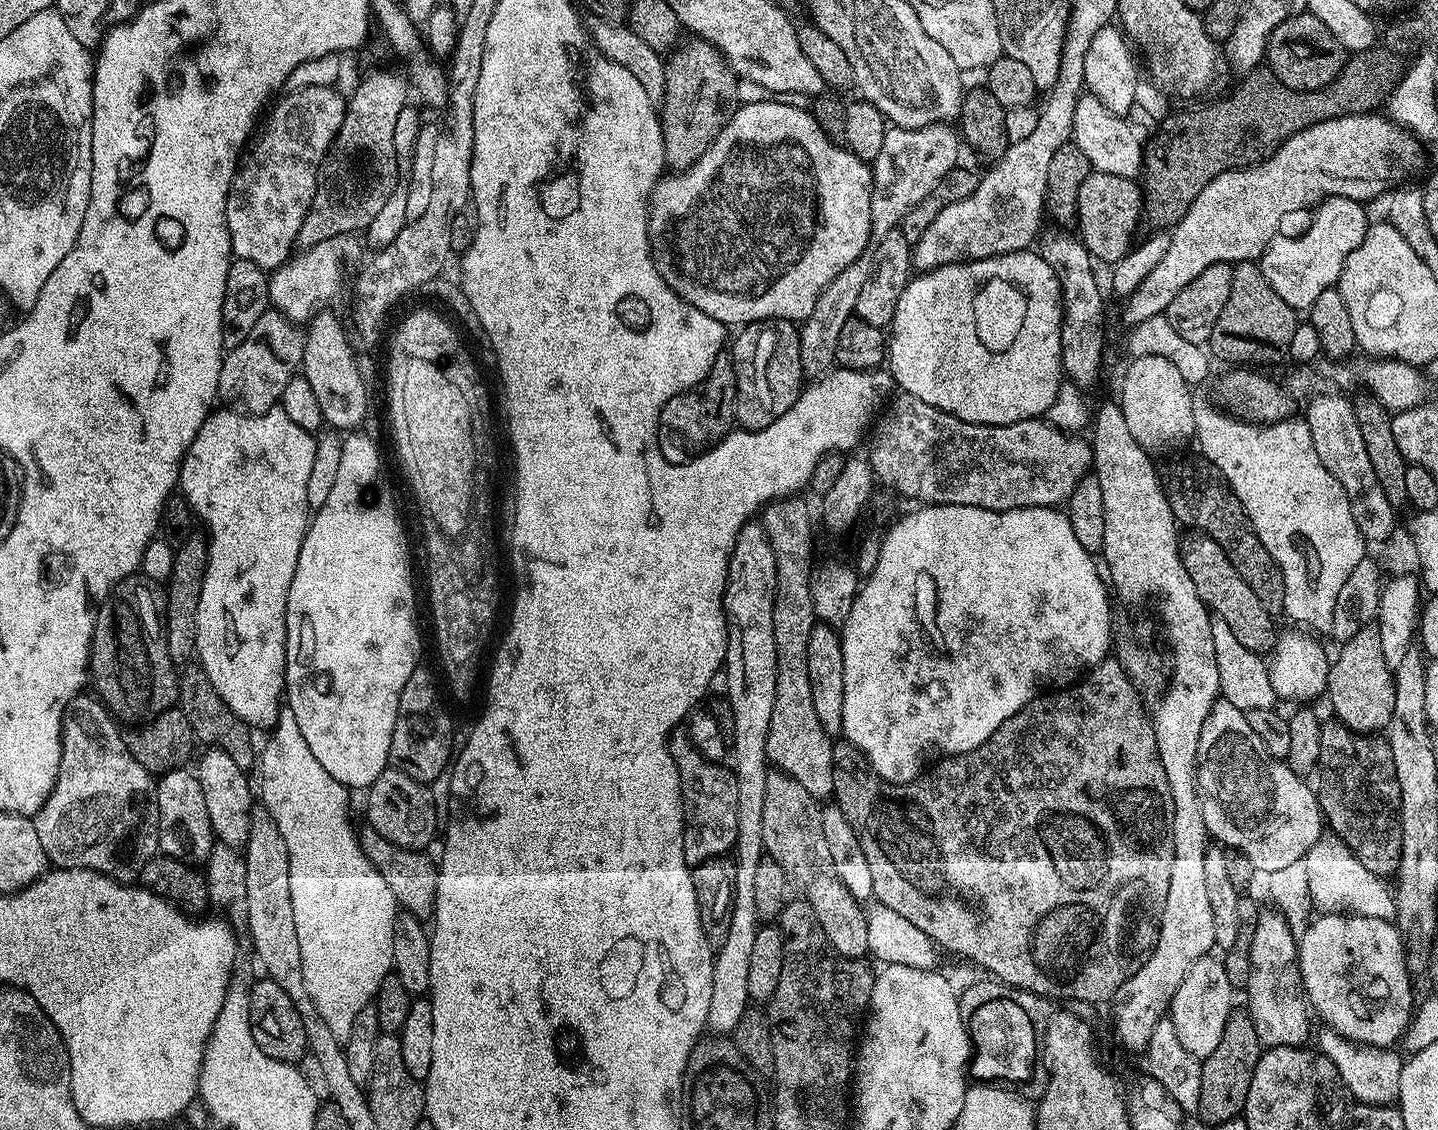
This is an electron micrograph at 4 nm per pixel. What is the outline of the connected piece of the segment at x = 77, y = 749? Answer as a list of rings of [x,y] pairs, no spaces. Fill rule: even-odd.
[[[81,694],[73,698],[68,703],[68,708],[64,712],[64,721],[60,731],[60,741],[62,742],[62,754],[60,755],[60,769],[58,778],[46,798],[46,802],[36,811],[34,823],[38,830],[38,842],[42,842],[42,850],[48,855],[49,861],[58,868],[89,868],[95,872],[100,872],[104,876],[109,876],[112,880],[121,882],[132,882],[139,877],[142,866],[150,862],[150,858],[157,855],[160,847],[158,838],[158,798],[156,797],[156,780],[153,773],[147,772],[140,763],[130,754],[125,737],[120,736],[117,721],[111,712],[100,703],[95,695]]]

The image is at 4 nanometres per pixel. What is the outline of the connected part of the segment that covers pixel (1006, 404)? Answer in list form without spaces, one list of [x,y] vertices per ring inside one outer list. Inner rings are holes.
[[[1039,251],[1007,252],[1001,256],[968,260],[964,264],[947,264],[941,268],[932,268],[929,272],[913,275],[902,290],[902,298],[898,298],[898,306],[894,306],[894,318],[886,336],[886,368],[892,373],[895,387],[900,392],[909,392],[914,398],[922,398],[922,402],[930,402],[930,406],[940,408],[943,412],[949,412],[951,416],[957,416],[966,422],[1013,424],[1023,420],[1034,420],[1047,414],[1065,379],[1064,347],[1060,341],[1063,313],[1064,306],[1060,298],[1060,283],[1056,272],[1050,270],[1050,266],[1046,266]]]

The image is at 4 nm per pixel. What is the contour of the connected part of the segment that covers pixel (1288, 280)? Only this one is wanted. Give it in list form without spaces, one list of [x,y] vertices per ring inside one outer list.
[[[1330,196],[1315,209],[1312,225],[1301,236],[1277,234],[1269,242],[1258,263],[1262,274],[1266,274],[1266,280],[1284,302],[1297,310],[1307,310],[1322,290],[1333,287],[1339,281],[1346,258],[1358,250],[1368,233],[1370,219],[1364,208],[1359,200]]]

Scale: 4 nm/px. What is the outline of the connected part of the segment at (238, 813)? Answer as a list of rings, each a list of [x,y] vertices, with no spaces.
[[[207,749],[205,755],[196,766],[195,774],[202,787],[202,796],[206,801],[206,811],[210,814],[212,835],[219,843],[237,850],[243,849],[250,834],[250,822],[254,807],[254,792],[250,790],[247,771],[225,751]]]

